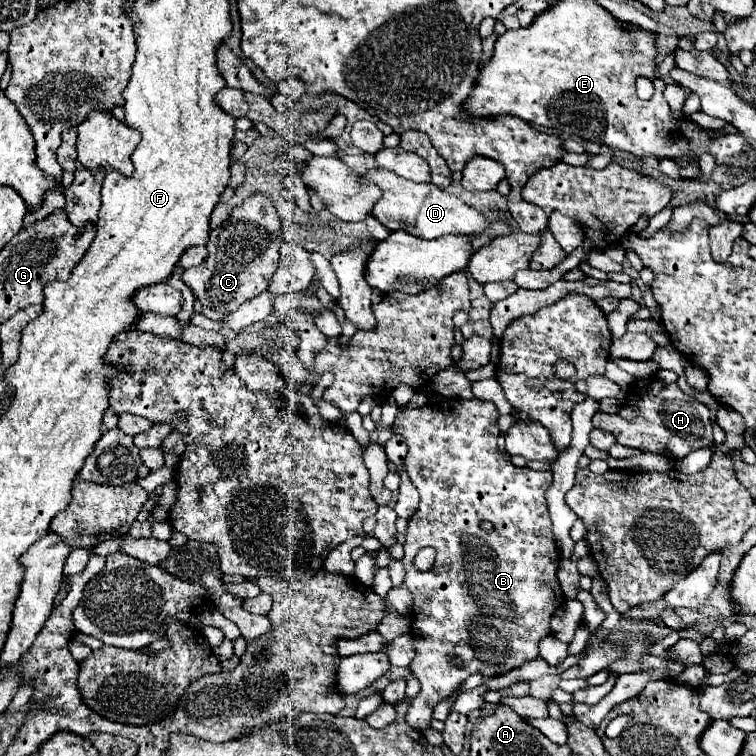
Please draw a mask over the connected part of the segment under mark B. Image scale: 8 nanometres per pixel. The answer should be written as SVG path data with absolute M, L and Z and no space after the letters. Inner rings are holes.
M440 400L422 408L400 410L392 426L392 432L404 436L408 444L404 466L420 492L420 506L410 518L402 560L406 568L404 584L414 596L410 636L414 638L416 656L410 662L410 670L422 684L420 694L406 712L406 724L420 732L430 728L432 708L452 698L468 674L480 672L486 678L494 678L536 660L540 656L538 642L550 636L550 618L564 604L556 578L560 554L556 552L556 538L544 498L552 474L518 468L500 452L498 418L496 406L486 400ZM484 520L494 526L492 532L482 530L480 524ZM424 546L436 550L436 562L430 570L420 572L414 568L414 556ZM452 654L462 658L464 668L446 662Z

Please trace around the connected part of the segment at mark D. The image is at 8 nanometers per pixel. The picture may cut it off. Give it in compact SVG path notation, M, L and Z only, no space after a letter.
M376 168L370 170L366 182L374 182L382 188L382 200L374 206L374 218L382 222L390 230L404 230L408 234L420 236L424 240L434 240L446 234L462 234L462 236L478 236L488 230L488 220L476 208L464 204L458 196L446 194L434 184L418 184L396 176L394 172Z

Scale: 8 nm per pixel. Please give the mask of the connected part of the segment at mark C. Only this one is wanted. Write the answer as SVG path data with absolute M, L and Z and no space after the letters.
M256 192L252 194L244 204L232 208L230 216L218 226L218 230L212 230L210 234L210 242L208 242L208 258L202 266L190 268L182 274L182 282L194 292L194 296L202 302L202 306L212 308L220 314L230 314L234 310L240 308L240 304L244 304L246 300L256 298L260 292L268 290L270 286L270 278L274 276L274 272L278 270L278 260L280 260L280 246L282 246L284 238L282 238L282 226L280 226L280 214L274 206L274 202Z

